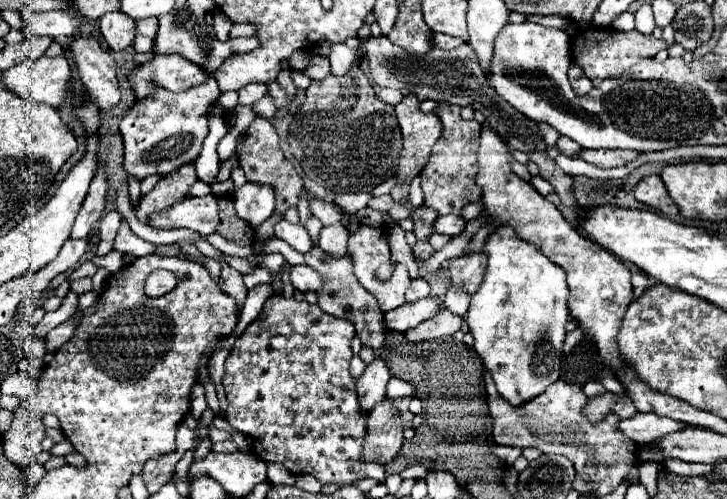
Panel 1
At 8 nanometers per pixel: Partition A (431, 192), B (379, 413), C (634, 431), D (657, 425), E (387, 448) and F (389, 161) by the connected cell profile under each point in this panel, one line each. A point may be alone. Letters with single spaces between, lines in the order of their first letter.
A
B E
C D
F

